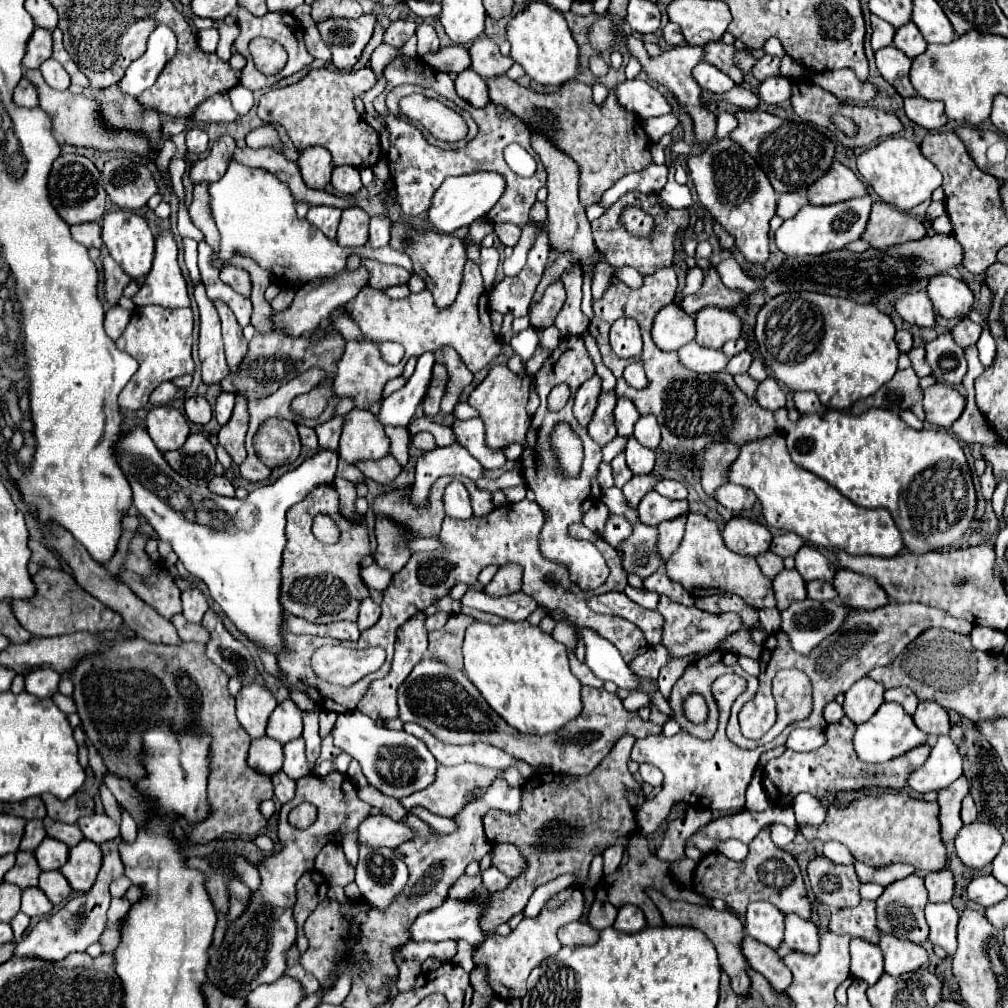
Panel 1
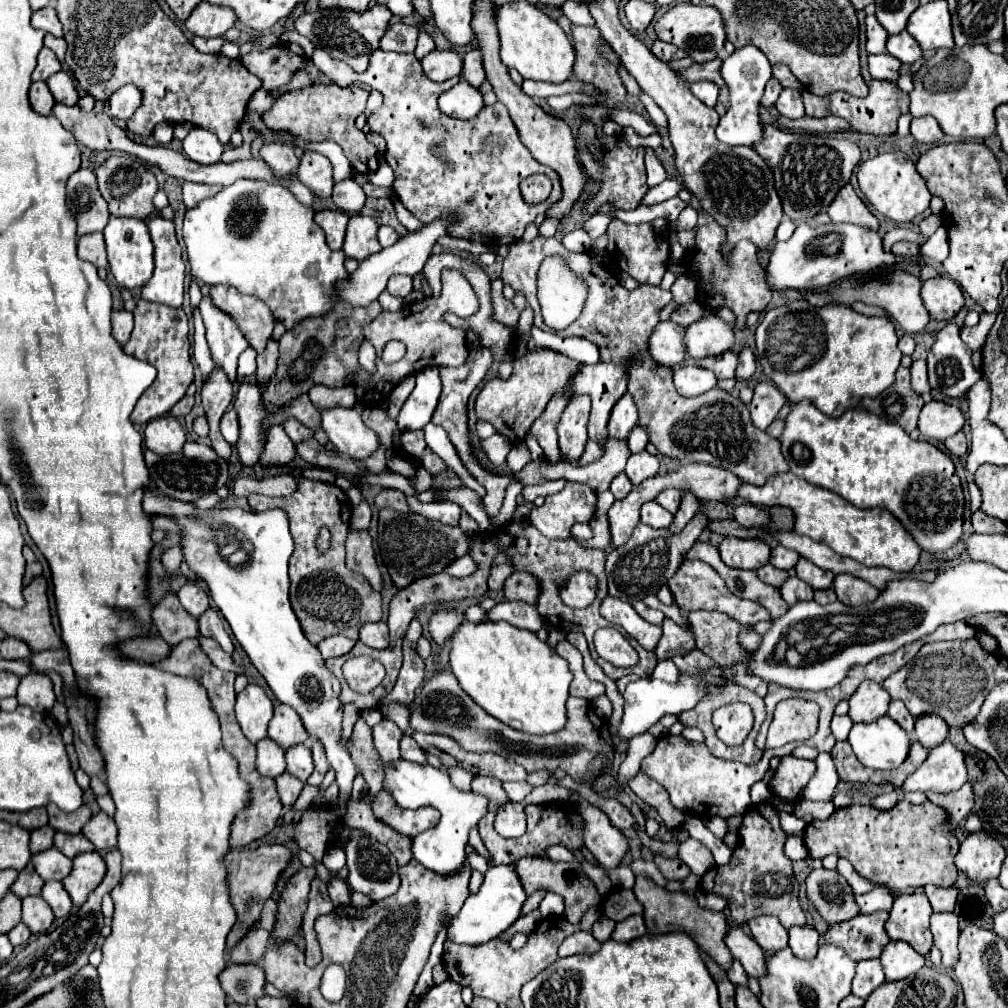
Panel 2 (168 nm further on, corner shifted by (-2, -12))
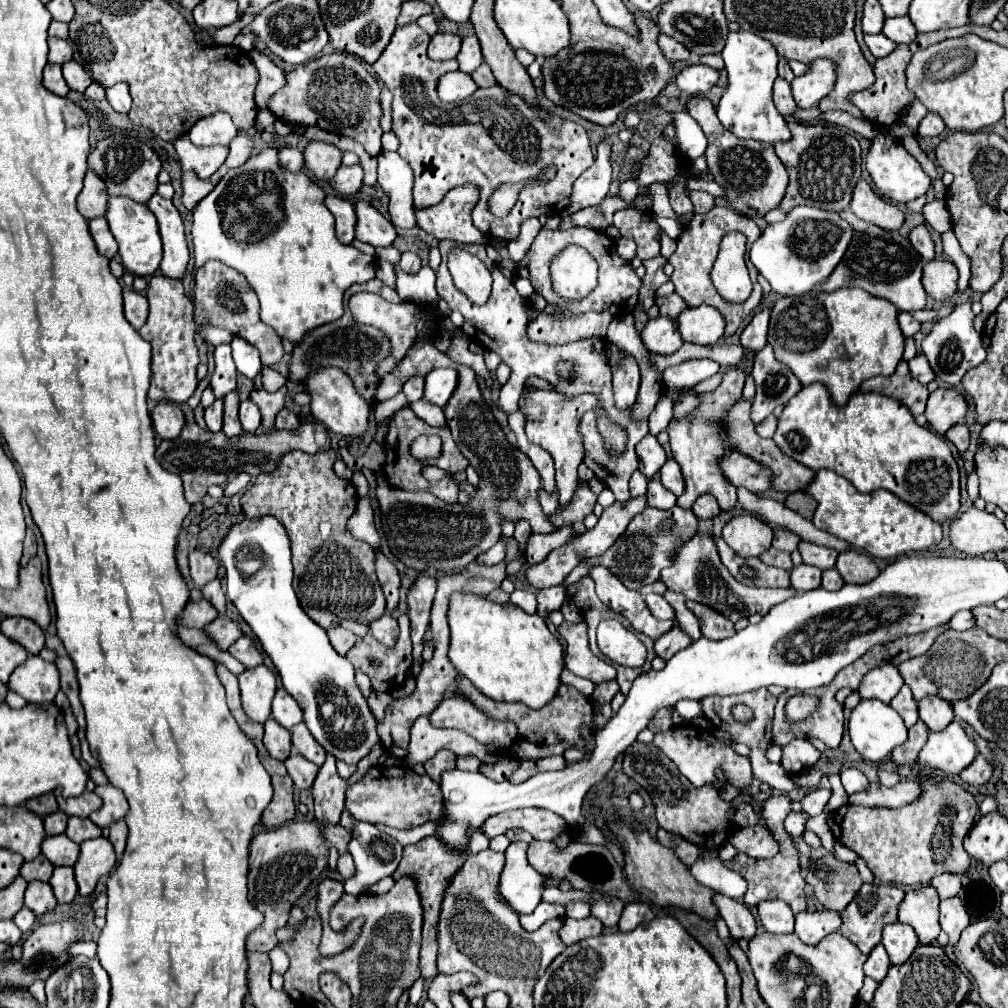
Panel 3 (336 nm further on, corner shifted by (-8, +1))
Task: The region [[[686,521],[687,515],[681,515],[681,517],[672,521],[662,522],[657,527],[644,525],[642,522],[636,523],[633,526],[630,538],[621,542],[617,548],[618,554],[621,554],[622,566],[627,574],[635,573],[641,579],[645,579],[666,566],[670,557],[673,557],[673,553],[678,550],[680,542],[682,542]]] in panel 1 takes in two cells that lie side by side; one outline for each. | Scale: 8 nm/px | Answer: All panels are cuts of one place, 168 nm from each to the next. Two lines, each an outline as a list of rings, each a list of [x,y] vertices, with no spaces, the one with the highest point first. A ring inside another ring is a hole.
[[[681,515],[677,519],[657,525],[658,537],[655,548],[657,548],[659,560],[662,561],[663,567],[666,566],[670,557],[673,557],[673,553],[678,550],[680,542],[682,542],[686,521],[687,515]]]
[[[642,522],[633,526],[630,538],[621,542],[617,548],[627,574],[635,573],[645,579],[663,567],[655,548],[657,537],[657,527],[644,525]]]

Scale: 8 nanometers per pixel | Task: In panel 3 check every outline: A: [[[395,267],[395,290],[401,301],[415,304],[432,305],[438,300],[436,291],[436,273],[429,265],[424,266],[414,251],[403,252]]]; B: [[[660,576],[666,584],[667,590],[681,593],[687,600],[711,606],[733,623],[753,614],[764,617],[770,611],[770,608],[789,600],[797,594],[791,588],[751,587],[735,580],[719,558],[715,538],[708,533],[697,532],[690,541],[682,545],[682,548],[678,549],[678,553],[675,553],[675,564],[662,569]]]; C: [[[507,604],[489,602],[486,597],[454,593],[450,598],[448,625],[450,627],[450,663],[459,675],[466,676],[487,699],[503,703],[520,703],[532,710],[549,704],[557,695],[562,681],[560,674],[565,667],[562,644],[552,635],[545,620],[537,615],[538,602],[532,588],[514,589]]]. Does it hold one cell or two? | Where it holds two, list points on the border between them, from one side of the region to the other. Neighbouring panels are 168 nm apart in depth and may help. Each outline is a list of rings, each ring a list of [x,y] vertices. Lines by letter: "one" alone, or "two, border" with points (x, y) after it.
A: two, border (396, 265), (400, 270), (407, 273), (414, 273), (423, 265)
B: one
C: two, border (508, 601), (511, 601), (523, 611), (536, 614)

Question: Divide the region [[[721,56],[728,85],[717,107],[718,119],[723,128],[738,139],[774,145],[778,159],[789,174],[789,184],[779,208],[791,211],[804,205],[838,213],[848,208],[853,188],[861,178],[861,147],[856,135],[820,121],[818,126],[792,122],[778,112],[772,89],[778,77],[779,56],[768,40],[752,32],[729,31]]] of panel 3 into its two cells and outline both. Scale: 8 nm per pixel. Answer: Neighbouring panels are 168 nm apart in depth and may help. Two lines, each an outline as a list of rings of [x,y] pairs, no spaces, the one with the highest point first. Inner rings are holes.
[[[729,31],[721,56],[728,77],[728,85],[717,107],[718,119],[723,128],[738,136],[738,139],[757,140],[768,144],[790,140],[788,118],[778,112],[773,102],[772,89],[778,77],[779,62],[773,44],[752,32]]]
[[[788,119],[790,140],[773,144],[789,174],[789,184],[779,204],[783,211],[804,205],[839,213],[849,207],[853,188],[861,178],[861,147],[856,135],[837,126],[817,123],[818,126],[811,126],[810,122],[801,124]]]

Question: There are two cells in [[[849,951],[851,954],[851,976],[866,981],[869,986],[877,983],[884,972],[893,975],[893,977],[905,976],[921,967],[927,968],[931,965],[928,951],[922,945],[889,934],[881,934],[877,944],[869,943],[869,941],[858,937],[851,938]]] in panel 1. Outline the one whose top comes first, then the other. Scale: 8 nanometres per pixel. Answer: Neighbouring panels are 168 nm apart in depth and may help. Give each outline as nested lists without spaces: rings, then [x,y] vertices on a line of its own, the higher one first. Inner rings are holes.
[[[881,934],[877,945],[880,946],[883,954],[884,972],[888,973],[888,975],[893,975],[893,977],[910,975],[911,972],[917,971],[921,967],[927,968],[931,965],[928,951],[922,945],[914,944],[889,934]]]
[[[851,938],[849,951],[851,954],[850,974],[853,978],[874,985],[884,973],[883,954],[880,946],[861,938]]]

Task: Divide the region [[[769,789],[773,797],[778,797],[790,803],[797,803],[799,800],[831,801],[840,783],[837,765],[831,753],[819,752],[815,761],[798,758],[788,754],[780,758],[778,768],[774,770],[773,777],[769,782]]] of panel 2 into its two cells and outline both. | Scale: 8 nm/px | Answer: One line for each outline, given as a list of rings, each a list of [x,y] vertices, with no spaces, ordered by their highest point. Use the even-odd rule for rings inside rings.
[[[819,752],[815,759],[816,772],[801,793],[801,800],[831,801],[840,783],[837,765],[831,753]]]
[[[792,754],[782,757],[769,782],[771,794],[784,801],[797,803],[802,790],[809,786],[809,781],[815,772],[815,761],[798,758]]]

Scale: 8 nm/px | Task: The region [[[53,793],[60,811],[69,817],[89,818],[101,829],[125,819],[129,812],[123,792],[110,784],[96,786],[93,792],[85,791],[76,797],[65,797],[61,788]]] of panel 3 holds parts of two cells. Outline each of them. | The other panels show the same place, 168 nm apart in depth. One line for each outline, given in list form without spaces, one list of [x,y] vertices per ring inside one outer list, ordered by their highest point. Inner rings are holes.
[[[108,785],[96,786],[93,791],[102,799],[101,808],[90,814],[89,820],[92,820],[96,826],[108,828],[112,823],[125,819],[129,812],[129,804],[122,791],[118,788]]]
[[[63,789],[53,791],[59,810],[69,817],[89,818],[90,814],[101,808],[102,799],[94,792],[85,791],[76,797],[65,797]]]

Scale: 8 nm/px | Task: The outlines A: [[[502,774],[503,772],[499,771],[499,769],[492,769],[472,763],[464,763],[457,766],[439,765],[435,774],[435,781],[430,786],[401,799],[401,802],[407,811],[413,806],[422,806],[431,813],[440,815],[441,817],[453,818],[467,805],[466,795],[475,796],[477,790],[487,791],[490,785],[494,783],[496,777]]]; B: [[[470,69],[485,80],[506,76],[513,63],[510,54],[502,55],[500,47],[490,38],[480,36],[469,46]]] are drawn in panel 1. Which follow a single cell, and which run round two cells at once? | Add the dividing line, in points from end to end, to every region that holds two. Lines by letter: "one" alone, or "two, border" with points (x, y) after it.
A: one
B: one

